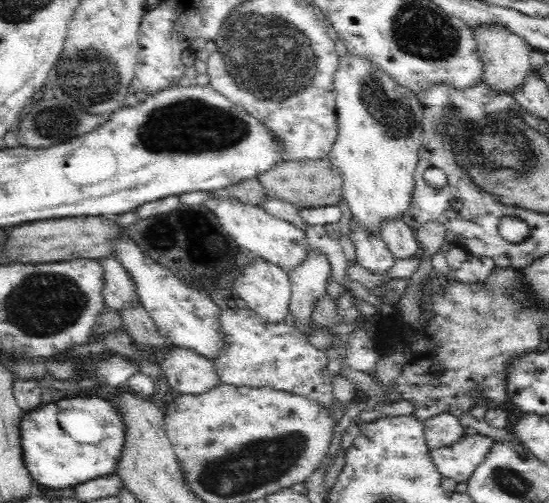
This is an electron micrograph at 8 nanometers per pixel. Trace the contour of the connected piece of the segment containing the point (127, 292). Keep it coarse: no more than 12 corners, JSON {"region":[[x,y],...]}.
{"region":[[112,255],[97,262],[103,271],[102,296],[120,311],[138,299],[128,273]]}

